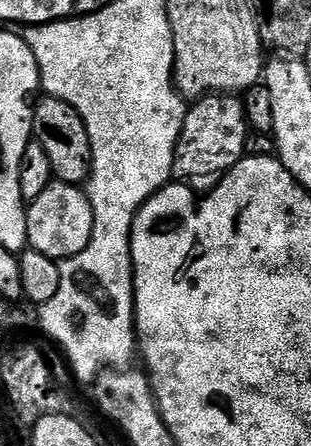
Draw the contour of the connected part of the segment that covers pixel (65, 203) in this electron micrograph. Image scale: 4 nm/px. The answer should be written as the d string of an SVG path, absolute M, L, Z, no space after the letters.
M53 180L46 192L42 192L42 196L27 203L26 209L28 246L42 252L42 256L63 260L78 256L78 252L82 252L90 244L94 232L94 212L87 193L80 186Z

